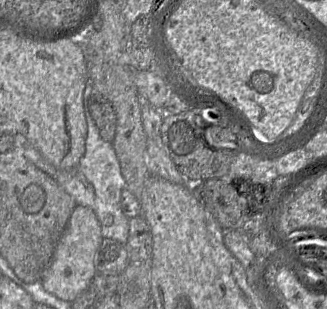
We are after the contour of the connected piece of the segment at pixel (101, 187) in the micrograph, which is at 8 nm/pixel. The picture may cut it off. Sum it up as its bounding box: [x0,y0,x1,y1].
[22,74,129,244]

